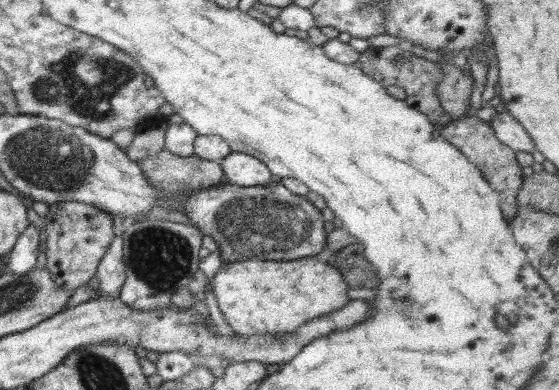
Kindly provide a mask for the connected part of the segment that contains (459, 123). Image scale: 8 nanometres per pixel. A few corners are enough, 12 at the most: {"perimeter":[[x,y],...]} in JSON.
{"perimeter":[[461,117],[439,128],[503,195],[503,213],[518,213],[525,179],[516,152],[490,123]]}

